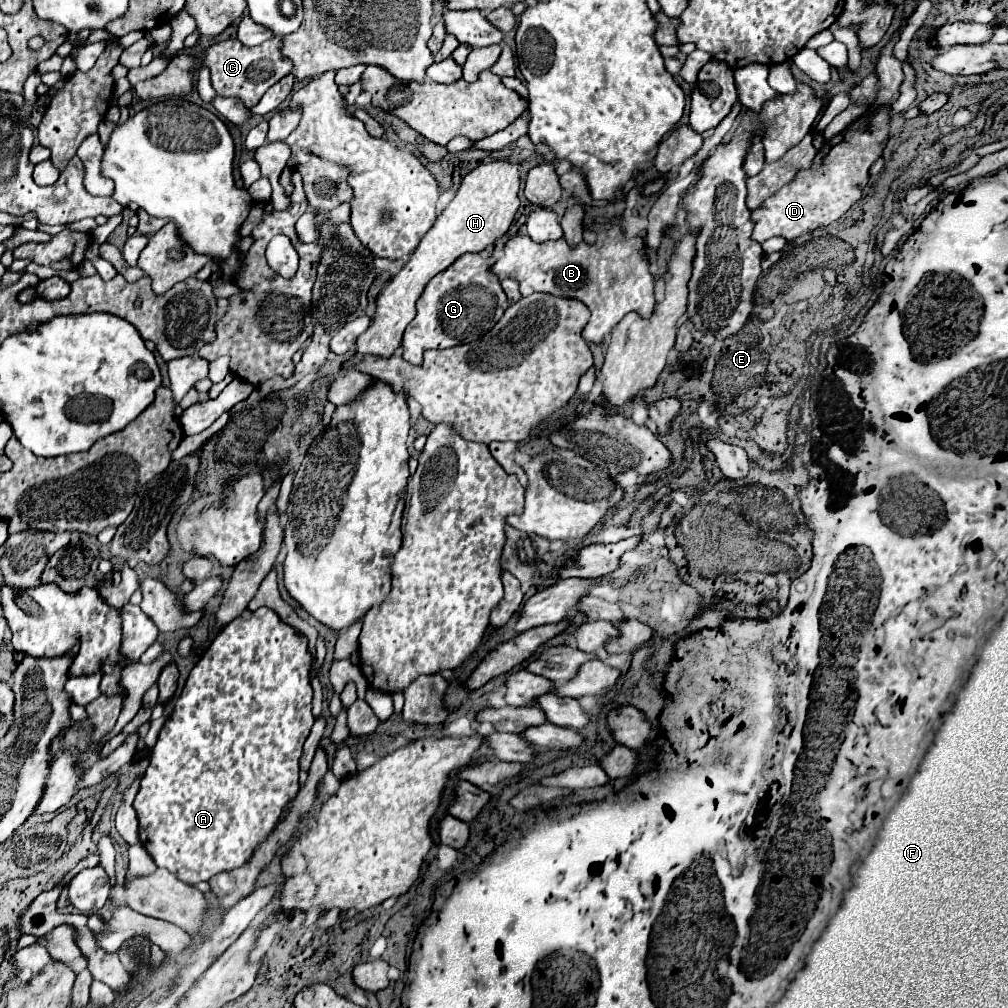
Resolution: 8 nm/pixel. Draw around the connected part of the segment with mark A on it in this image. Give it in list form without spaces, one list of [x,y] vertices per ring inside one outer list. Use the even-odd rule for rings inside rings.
[[[261,607],[257,611],[245,609],[241,617],[233,619],[211,643],[211,647],[203,653],[199,663],[193,667],[185,687],[179,696],[179,701],[175,703],[175,711],[171,719],[165,723],[161,729],[159,741],[153,747],[151,763],[145,771],[145,777],[141,779],[139,793],[133,801],[133,807],[139,817],[139,839],[143,847],[149,851],[157,867],[169,869],[171,873],[177,873],[177,877],[185,883],[197,885],[201,881],[209,881],[213,875],[221,871],[233,871],[249,863],[253,857],[255,849],[269,837],[269,833],[275,831],[275,827],[281,821],[281,813],[285,807],[293,801],[293,797],[299,793],[299,759],[301,759],[301,749],[307,739],[307,733],[311,731],[313,725],[313,715],[311,715],[311,683],[309,683],[309,665],[311,665],[311,653],[307,651],[307,639],[301,637],[293,627],[285,625],[279,615],[267,607]],[[257,659],[267,659],[267,669],[265,665],[261,667]]]

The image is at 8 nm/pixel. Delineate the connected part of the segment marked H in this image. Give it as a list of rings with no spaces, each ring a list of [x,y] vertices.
[[[493,161],[481,163],[473,171],[469,171],[455,195],[455,199],[445,207],[431,233],[423,237],[417,251],[411,255],[409,263],[397,273],[397,277],[387,285],[387,289],[377,297],[377,317],[373,325],[355,341],[355,353],[345,363],[343,369],[357,369],[365,357],[391,357],[399,345],[405,327],[415,317],[415,303],[421,297],[425,285],[443,269],[447,269],[457,257],[469,251],[483,251],[501,239],[515,221],[515,215],[521,207],[519,201],[521,187],[521,171],[517,163],[511,161]]]

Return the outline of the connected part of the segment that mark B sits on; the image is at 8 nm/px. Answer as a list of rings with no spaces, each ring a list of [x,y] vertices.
[[[619,233],[617,237],[607,237],[603,241],[603,245],[587,245],[581,243],[577,249],[569,247],[565,243],[565,239],[559,241],[547,241],[547,243],[535,243],[531,241],[527,235],[515,235],[505,243],[505,255],[491,267],[491,275],[499,277],[499,281],[503,281],[503,277],[511,277],[513,281],[519,281],[519,291],[523,297],[537,293],[537,291],[545,291],[545,293],[553,293],[559,297],[579,297],[579,301],[583,301],[589,311],[589,323],[583,329],[583,339],[589,343],[605,343],[607,337],[611,337],[611,329],[615,329],[615,325],[631,311],[639,313],[641,317],[651,317],[651,309],[655,309],[655,299],[653,299],[653,275],[649,273],[649,261],[647,261],[647,251],[645,251],[645,243],[643,239],[625,239],[623,233]]]

